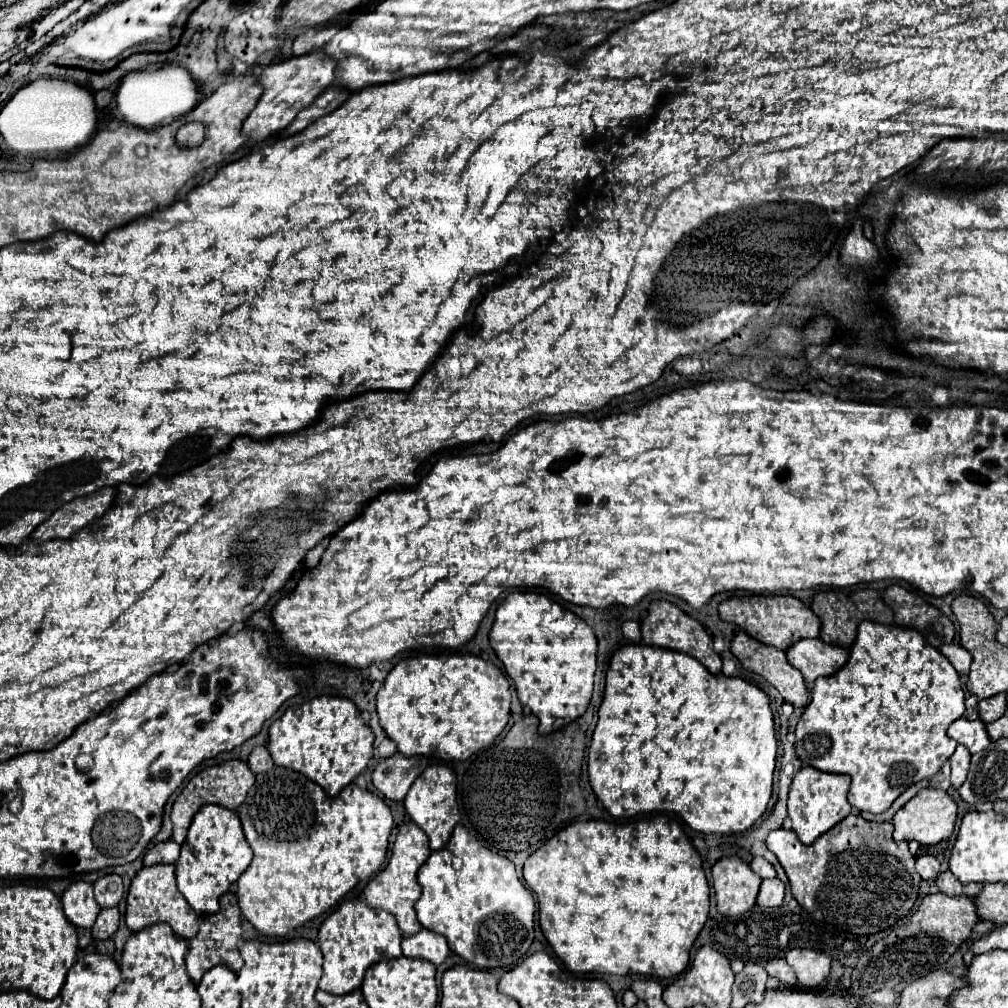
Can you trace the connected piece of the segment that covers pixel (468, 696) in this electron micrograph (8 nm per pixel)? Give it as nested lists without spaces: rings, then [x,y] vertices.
[[[414,656],[400,660],[386,676],[378,696],[380,726],[398,744],[404,756],[430,756],[442,760],[468,760],[480,748],[490,746],[510,718],[510,682],[490,660],[478,656]]]

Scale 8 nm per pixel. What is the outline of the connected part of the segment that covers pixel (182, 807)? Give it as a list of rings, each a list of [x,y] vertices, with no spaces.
[[[228,760],[224,764],[218,764],[218,766],[212,766],[212,768],[206,768],[202,772],[198,772],[186,786],[184,790],[178,794],[174,806],[172,806],[172,824],[174,824],[174,834],[172,834],[172,840],[178,840],[178,844],[184,842],[186,838],[186,832],[188,832],[188,826],[192,822],[192,816],[198,812],[198,808],[202,804],[218,804],[218,806],[224,806],[224,808],[230,808],[230,810],[236,810],[244,798],[246,798],[246,792],[250,790],[250,786],[254,784],[254,774],[252,770],[248,768],[246,762],[242,760]]]

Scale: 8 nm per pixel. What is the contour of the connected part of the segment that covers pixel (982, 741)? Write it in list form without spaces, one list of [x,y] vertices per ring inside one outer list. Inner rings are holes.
[[[958,718],[950,724],[948,736],[954,738],[958,744],[964,744],[970,754],[980,752],[988,748],[990,738],[986,732],[986,724],[982,720],[968,720],[968,718]]]

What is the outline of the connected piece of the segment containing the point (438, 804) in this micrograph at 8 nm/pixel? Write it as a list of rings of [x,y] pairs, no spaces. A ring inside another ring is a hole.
[[[444,764],[428,766],[422,772],[422,776],[418,776],[418,780],[412,784],[410,792],[406,794],[404,806],[406,806],[406,812],[410,814],[410,818],[428,834],[430,848],[432,850],[442,850],[448,844],[454,826],[460,822],[460,810],[458,810],[458,804],[456,804],[456,776],[454,776],[454,770],[444,766]]]

